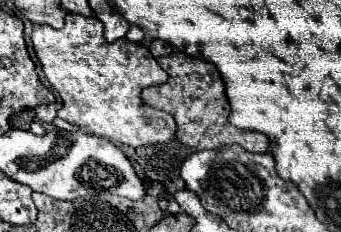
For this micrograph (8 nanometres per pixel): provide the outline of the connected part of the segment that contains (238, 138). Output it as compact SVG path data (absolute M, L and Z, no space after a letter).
M183 52L161 56L159 66L169 74L169 80L159 86L143 90L141 98L147 106L171 114L177 122L177 140L193 150L219 150L223 146L241 146L249 152L267 152L269 140L261 132L239 130L229 122L229 102L225 96L225 84L217 68L205 60L191 58Z

